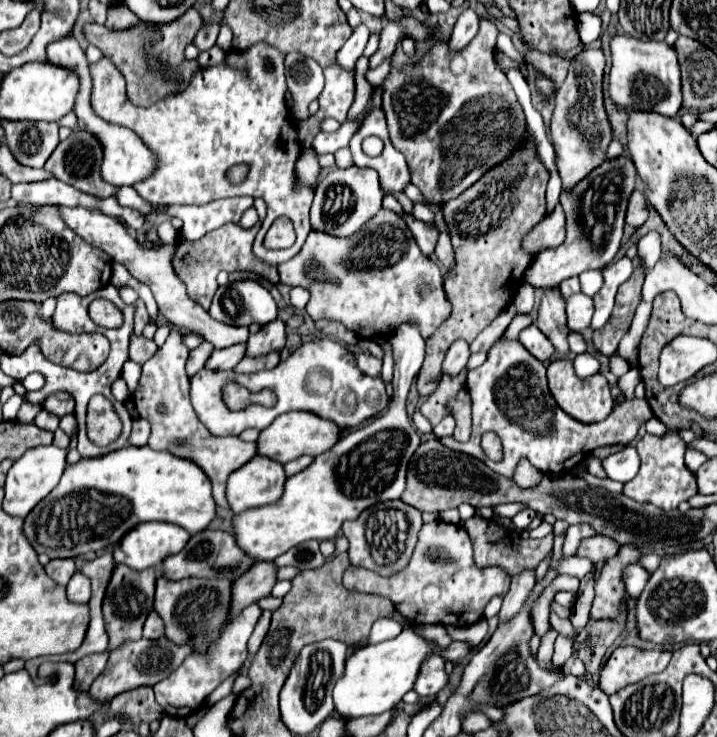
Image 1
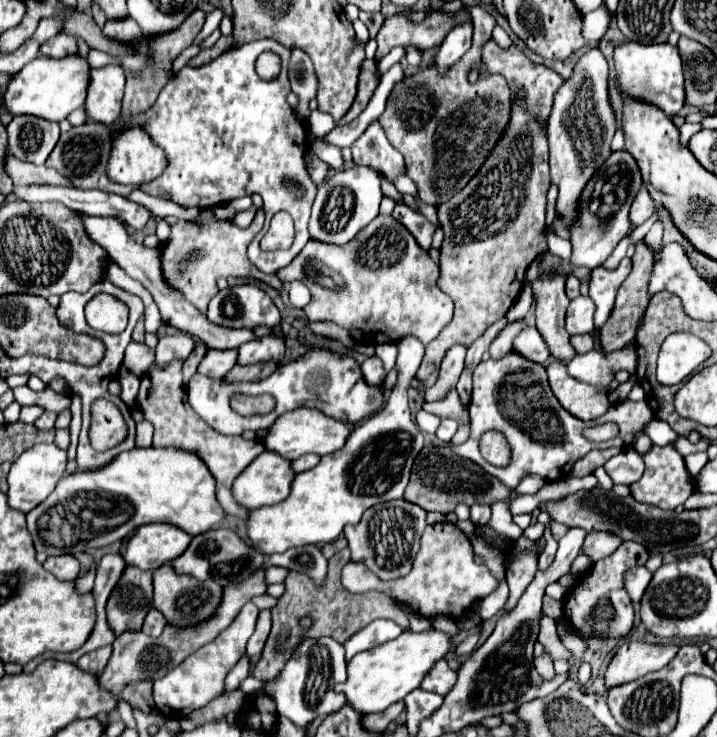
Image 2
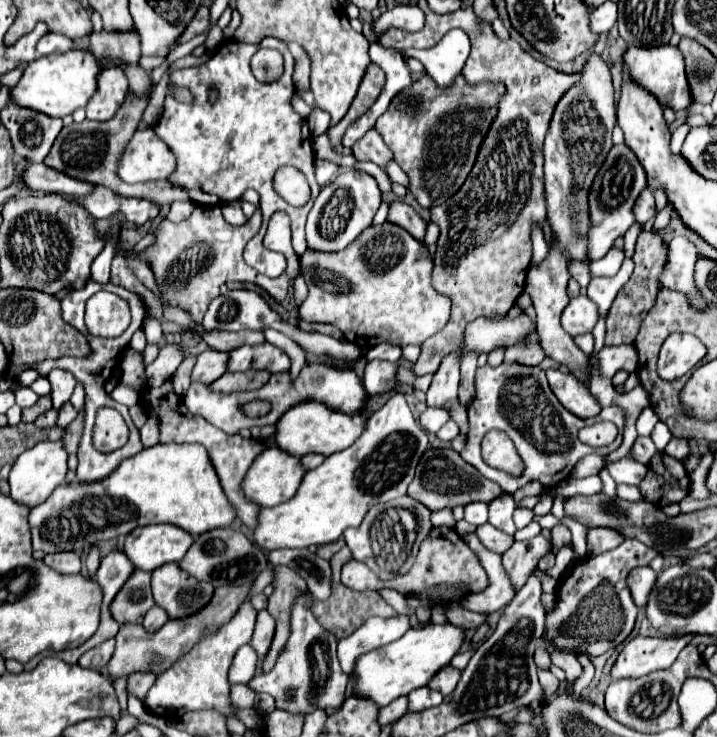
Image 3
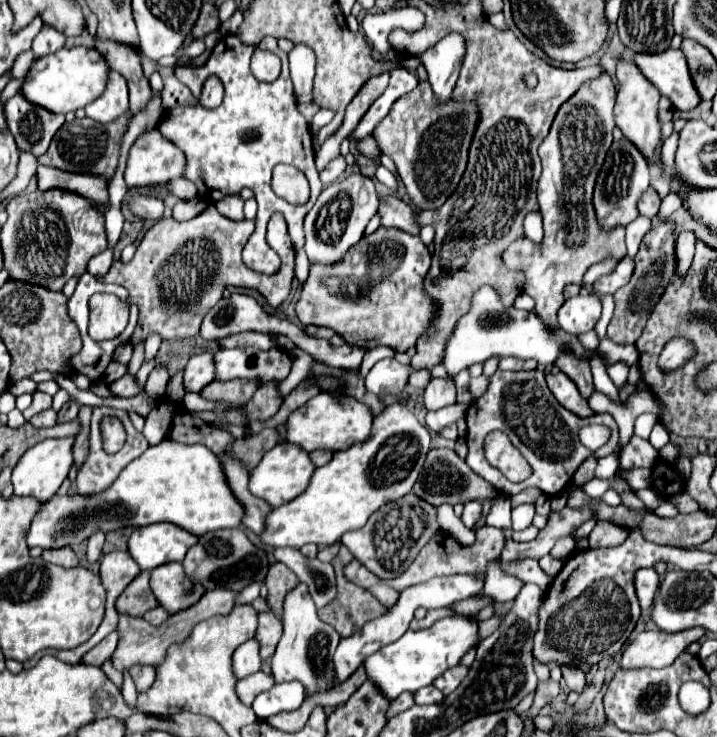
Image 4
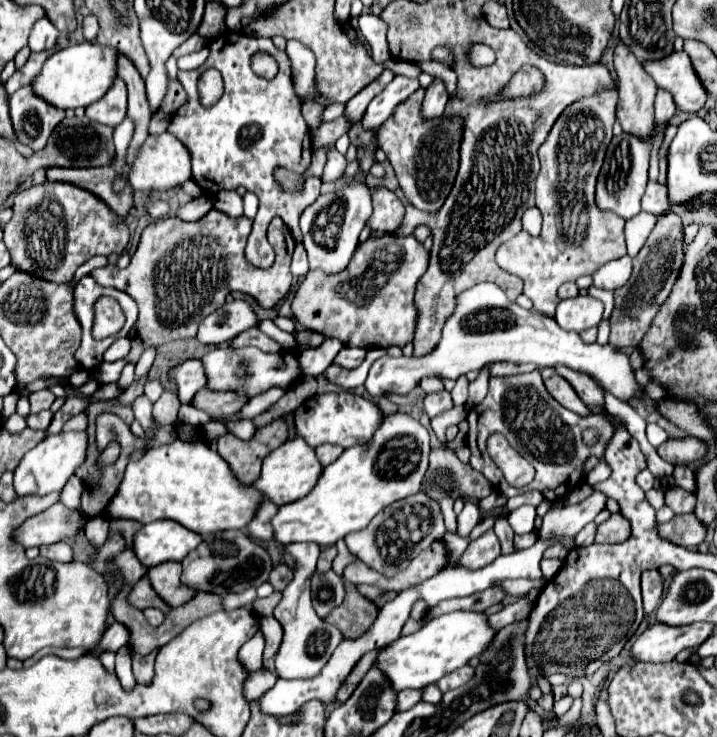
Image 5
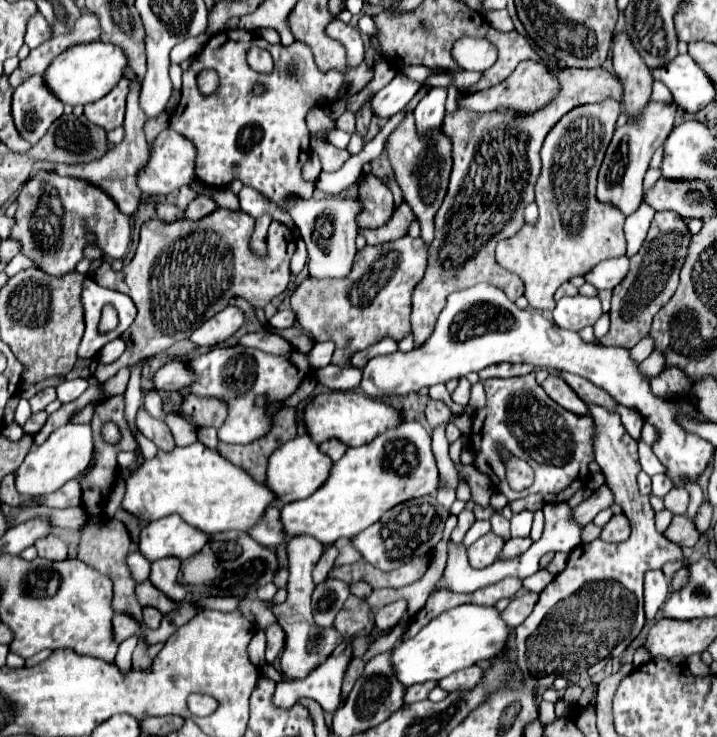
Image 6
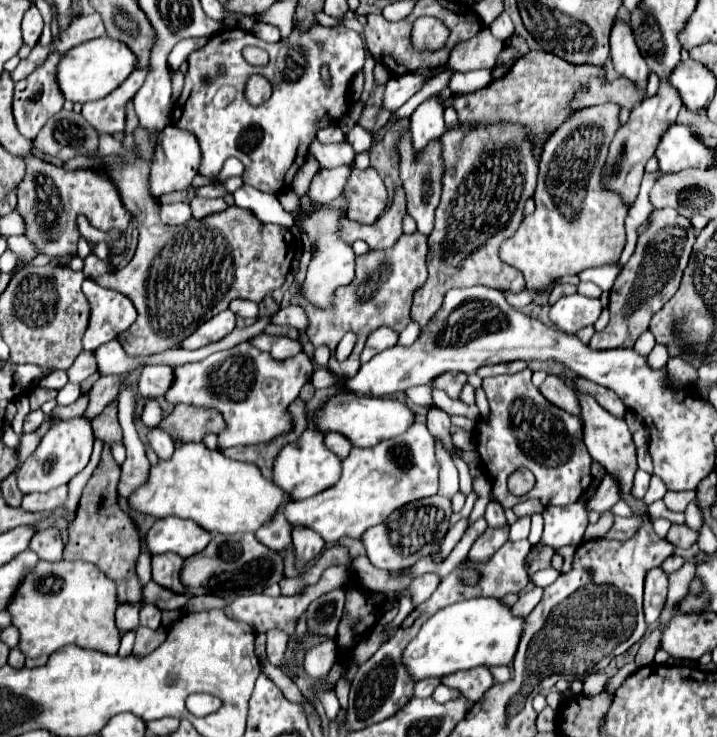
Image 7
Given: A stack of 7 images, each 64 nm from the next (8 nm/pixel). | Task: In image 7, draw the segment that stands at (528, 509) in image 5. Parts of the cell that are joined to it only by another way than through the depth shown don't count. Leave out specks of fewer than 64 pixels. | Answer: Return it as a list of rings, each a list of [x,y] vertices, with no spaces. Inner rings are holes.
[[[522,516],[514,524],[510,524],[510,540],[522,540],[528,538],[530,532],[530,518]]]

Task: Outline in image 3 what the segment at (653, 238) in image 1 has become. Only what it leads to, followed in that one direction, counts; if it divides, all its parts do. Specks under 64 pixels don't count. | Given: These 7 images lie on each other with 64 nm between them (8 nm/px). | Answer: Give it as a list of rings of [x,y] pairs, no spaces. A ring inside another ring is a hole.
[[[666,204],[662,208],[662,212],[656,216],[656,222],[654,222],[654,232],[660,232],[668,226],[668,220],[670,220],[670,214],[672,214],[672,204]]]

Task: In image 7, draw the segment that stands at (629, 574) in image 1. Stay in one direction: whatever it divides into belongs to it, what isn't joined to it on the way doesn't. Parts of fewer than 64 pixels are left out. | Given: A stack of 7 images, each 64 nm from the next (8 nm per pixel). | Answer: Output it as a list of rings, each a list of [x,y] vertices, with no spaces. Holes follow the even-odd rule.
[[[652,568],[646,574],[646,584],[644,584],[644,614],[646,614],[646,624],[654,624],[666,604],[666,594],[668,594],[668,574],[662,568]]]

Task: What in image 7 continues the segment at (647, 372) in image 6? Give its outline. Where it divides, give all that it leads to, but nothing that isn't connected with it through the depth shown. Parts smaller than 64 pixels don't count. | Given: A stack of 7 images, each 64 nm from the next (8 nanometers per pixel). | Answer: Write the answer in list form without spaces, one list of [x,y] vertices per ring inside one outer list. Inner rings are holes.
[[[656,344],[654,350],[648,354],[648,366],[652,370],[660,370],[660,368],[666,366],[666,362],[668,362],[668,350],[666,350],[666,346]]]

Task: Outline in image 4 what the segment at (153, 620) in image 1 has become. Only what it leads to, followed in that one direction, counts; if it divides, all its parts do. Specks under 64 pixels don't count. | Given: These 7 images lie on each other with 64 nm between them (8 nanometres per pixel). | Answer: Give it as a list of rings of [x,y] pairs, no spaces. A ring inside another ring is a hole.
[[[158,606],[158,608],[154,608],[154,610],[148,610],[148,612],[144,614],[144,620],[150,622],[150,624],[154,624],[154,626],[160,626],[166,618],[168,618],[168,612],[166,612],[162,606]]]

